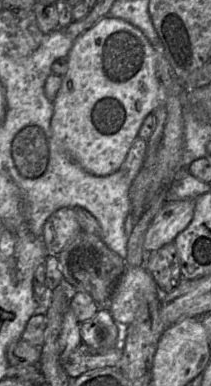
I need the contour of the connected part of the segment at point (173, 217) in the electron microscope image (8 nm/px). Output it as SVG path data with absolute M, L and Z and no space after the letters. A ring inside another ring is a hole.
M195 199L167 201L149 226L143 247L146 253L175 241L177 235L190 224L195 209Z

